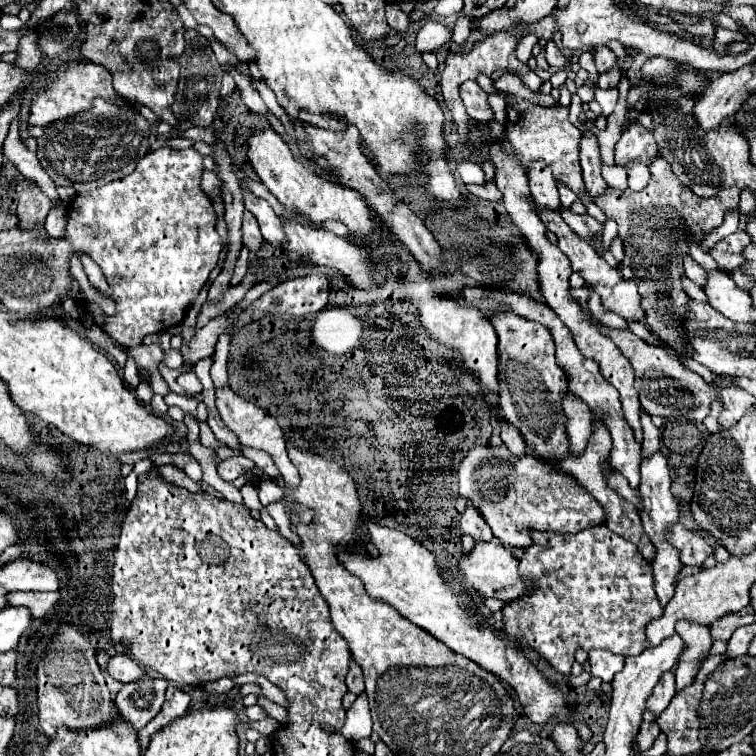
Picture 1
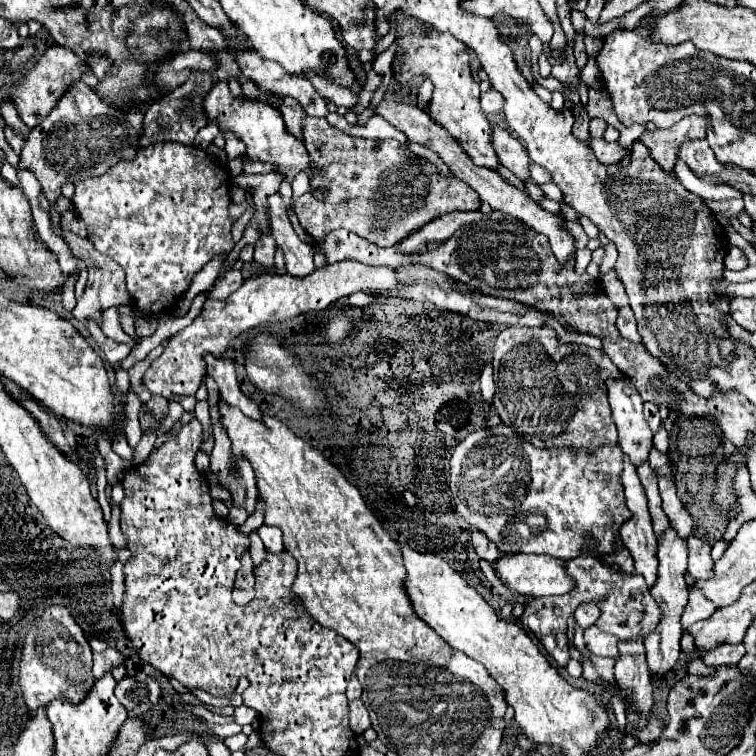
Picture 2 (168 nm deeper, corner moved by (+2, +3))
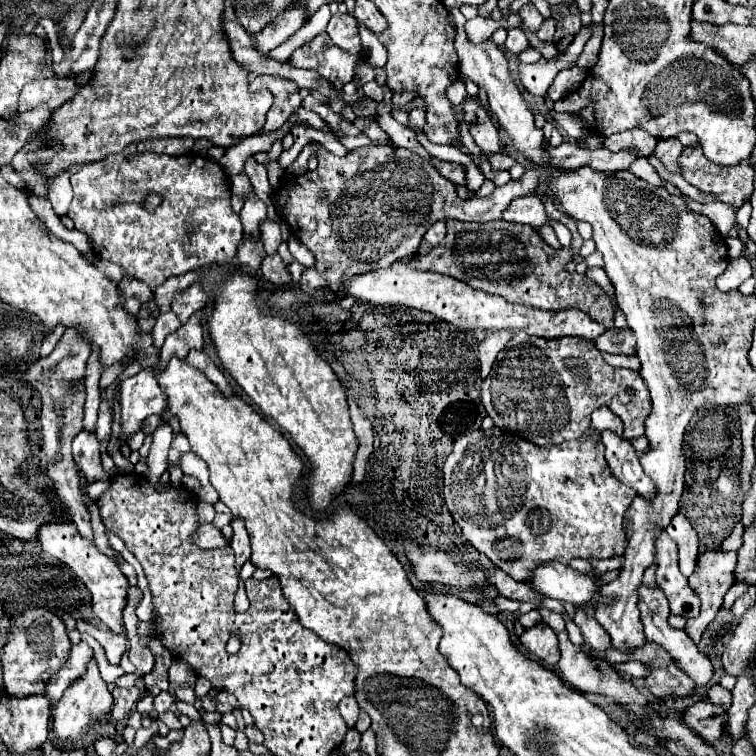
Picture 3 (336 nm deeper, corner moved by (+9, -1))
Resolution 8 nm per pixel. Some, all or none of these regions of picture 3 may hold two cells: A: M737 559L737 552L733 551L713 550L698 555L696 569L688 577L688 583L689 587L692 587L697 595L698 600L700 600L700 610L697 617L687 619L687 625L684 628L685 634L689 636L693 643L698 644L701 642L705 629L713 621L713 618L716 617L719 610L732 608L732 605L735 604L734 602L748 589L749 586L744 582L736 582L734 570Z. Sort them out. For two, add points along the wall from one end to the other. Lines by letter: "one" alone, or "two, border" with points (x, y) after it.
A: two, border (736, 582), (724, 593), (720, 609)

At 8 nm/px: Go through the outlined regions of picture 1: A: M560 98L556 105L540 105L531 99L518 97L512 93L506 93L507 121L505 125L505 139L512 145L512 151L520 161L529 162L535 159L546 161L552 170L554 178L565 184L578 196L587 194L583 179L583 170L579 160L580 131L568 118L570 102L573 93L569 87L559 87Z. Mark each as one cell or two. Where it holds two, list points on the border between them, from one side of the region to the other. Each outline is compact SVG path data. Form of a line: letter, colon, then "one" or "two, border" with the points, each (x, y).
A: one

